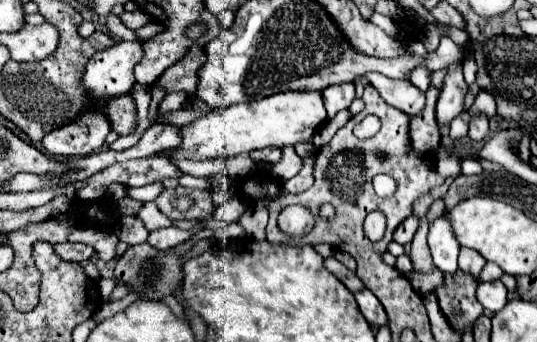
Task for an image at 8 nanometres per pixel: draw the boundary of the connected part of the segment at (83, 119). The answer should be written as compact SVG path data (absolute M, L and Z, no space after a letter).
M86 110L76 122L46 134L42 144L54 156L88 156L94 150L102 148L108 132L110 124L106 116L98 110Z

